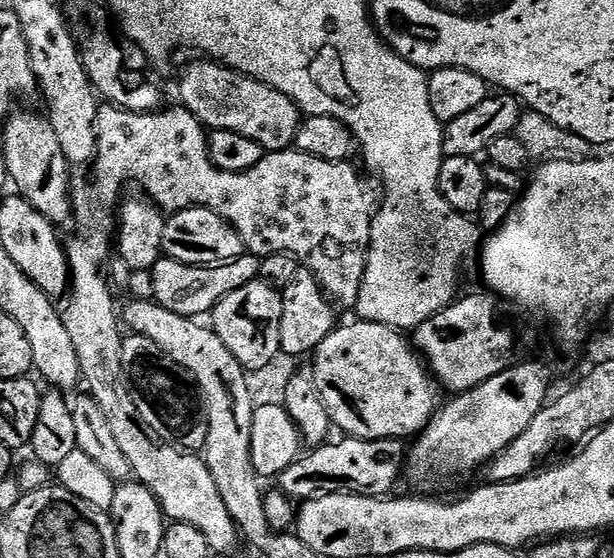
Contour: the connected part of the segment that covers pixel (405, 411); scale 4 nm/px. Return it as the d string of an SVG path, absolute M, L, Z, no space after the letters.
M356 322L334 327L311 359L311 374L334 428L350 439L405 441L420 435L439 406L439 387L424 358L396 327Z

